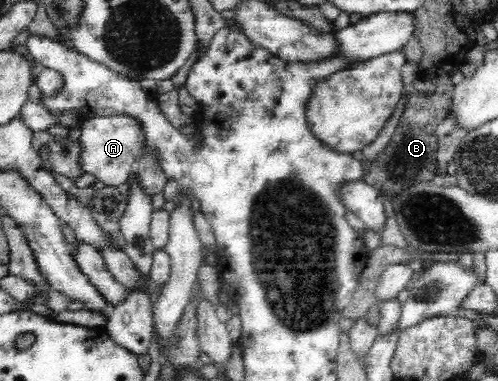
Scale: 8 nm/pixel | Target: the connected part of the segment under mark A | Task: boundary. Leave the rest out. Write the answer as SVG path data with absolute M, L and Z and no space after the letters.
M127 115L95 117L84 120L76 130L76 136L83 152L80 153L80 166L84 174L90 174L107 186L119 186L127 182L131 174L131 164L141 155L143 129L139 121Z

